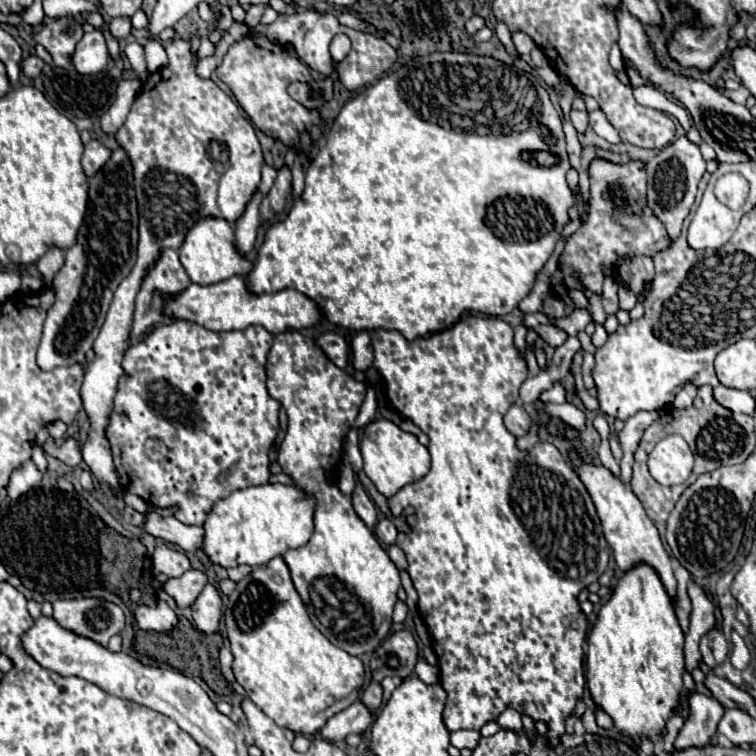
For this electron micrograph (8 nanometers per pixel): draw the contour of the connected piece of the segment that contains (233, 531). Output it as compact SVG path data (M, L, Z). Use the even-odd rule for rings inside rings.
M258 485L258 487L246 487L240 491L230 493L226 499L220 499L214 503L210 513L204 521L204 539L202 539L202 551L214 565L222 565L226 569L238 567L238 565L264 565L276 555L284 555L286 549L302 547L314 529L312 523L312 511L314 501L306 497L298 487L294 485Z

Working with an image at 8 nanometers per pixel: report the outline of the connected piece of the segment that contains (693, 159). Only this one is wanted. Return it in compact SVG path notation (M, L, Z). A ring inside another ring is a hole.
M686 135L678 137L674 143L664 147L656 157L652 157L646 163L646 175L648 175L648 193L646 193L646 203L656 215L656 219L664 225L668 237L676 241L680 237L682 221L690 213L690 207L696 197L698 181L702 179L706 171L706 161L700 155L698 145L690 143Z

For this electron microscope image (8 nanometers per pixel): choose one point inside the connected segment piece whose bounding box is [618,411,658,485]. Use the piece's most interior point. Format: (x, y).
(630, 436)

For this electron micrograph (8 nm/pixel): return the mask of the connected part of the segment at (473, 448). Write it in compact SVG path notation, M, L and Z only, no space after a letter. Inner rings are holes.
M466 315L462 317L456 325L452 325L446 331L434 333L430 337L422 337L416 341L406 341L398 331L372 331L372 347L374 347L374 369L384 381L386 397L390 405L406 419L410 419L416 427L420 427L428 437L430 437L430 457L432 457L432 467L430 473L400 489L394 497L390 497L390 509L392 515L402 515L406 507L414 507L414 519L410 517L412 533L398 535L396 545L406 553L408 559L408 573L412 577L412 583L418 591L418 611L428 627L428 633L432 637L432 649L438 657L438 667L440 667L440 685L448 693L446 709L444 709L444 723L448 731L458 731L458 729L480 729L484 723L498 719L502 709L506 705L512 705L520 713L530 715L534 721L544 721L550 725L550 731L546 737L550 737L550 743L556 745L558 737L564 733L564 719L574 711L576 701L582 697L584 691L584 639L586 639L586 617L582 615L578 607L578 593L594 583L608 567L608 543L604 539L600 519L596 515L596 509L592 505L592 499L570 467L570 463L562 457L562 453L548 441L538 441L530 453L518 449L516 437L504 427L502 417L510 403L518 401L518 391L520 385L528 377L528 367L526 359L520 355L520 351L514 345L514 331L512 327L502 321L500 317L482 317L482 315ZM578 615L576 621L572 621L568 627L562 625L562 619Z

